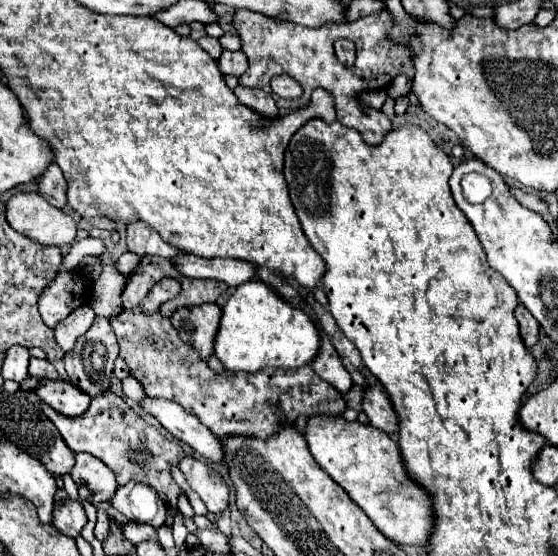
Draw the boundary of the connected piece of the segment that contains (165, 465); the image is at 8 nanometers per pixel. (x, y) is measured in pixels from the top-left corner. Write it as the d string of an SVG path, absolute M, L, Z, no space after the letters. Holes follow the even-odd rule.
M104 392L96 396L92 398L90 408L76 418L62 416L60 412L54 412L48 404L42 404L42 412L58 428L60 436L72 452L88 452L100 458L116 474L120 486L128 484L130 480L150 484L156 488L158 496L164 498L166 506L176 506L176 500L182 490L170 476L170 464L176 464L184 456L182 446L174 440L168 440L162 432L158 432L154 426L142 420L120 396L116 396L114 392ZM142 458L148 460L138 462Z

